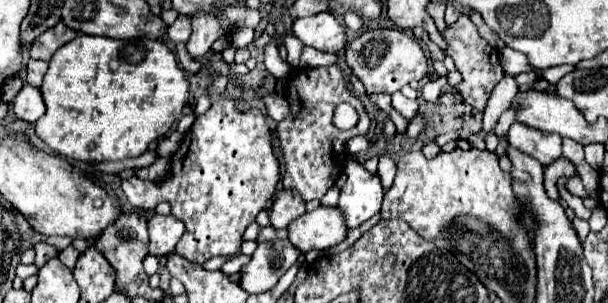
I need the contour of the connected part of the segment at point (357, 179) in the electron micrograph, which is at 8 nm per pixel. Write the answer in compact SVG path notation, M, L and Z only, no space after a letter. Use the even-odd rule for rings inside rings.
M351 157L343 163L345 183L341 187L339 209L345 215L347 227L359 227L375 213L379 213L385 191L381 185L381 177L377 173L369 173L361 161Z

